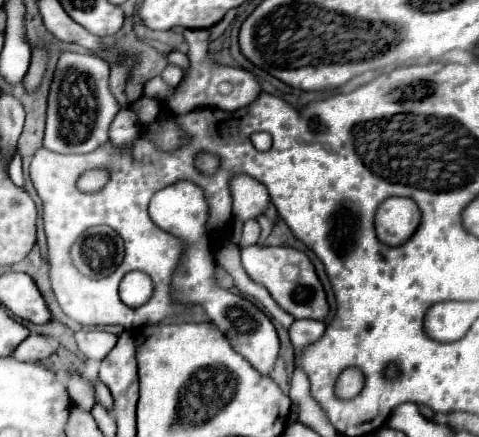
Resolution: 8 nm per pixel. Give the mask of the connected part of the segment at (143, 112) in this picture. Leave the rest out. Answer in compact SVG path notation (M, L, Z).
M142 97L140 101L134 103L134 111L138 115L138 119L142 121L142 124L151 123L161 110L161 103L158 99L152 99L152 97Z

